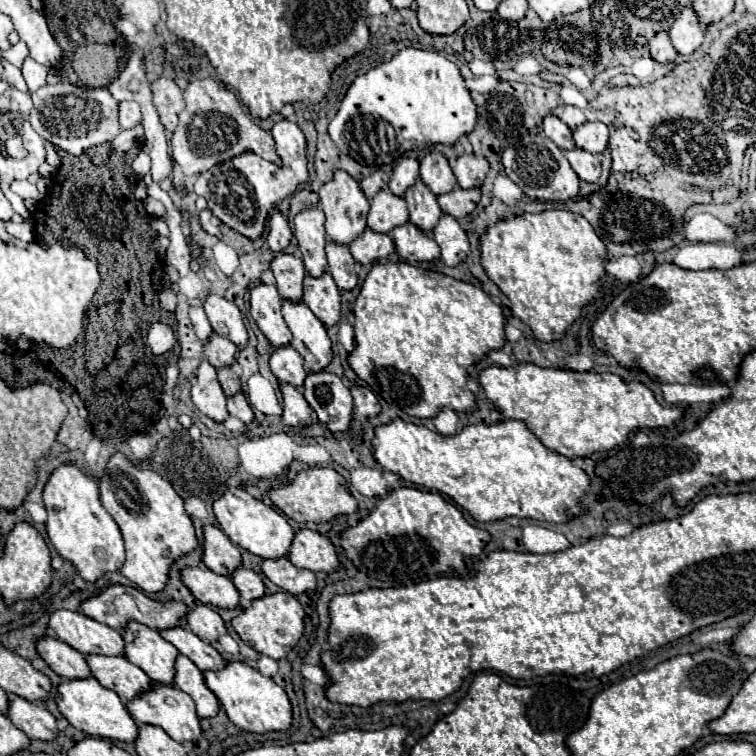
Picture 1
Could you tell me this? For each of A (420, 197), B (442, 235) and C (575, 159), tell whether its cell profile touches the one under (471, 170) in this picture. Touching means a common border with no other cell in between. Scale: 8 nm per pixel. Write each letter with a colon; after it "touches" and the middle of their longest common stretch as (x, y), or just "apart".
A: apart
B: apart
C: apart

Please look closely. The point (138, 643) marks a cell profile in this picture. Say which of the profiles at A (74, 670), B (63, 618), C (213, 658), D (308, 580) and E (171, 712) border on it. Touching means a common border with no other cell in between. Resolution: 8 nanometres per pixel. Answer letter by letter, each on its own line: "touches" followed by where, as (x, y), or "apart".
A: apart
B: touches (123, 643)
C: touches (167, 641)
D: apart
E: touches (162, 682)

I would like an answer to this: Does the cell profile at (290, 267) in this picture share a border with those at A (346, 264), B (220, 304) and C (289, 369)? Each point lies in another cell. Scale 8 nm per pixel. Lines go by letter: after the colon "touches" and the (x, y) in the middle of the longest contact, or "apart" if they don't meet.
A: apart
B: apart
C: apart

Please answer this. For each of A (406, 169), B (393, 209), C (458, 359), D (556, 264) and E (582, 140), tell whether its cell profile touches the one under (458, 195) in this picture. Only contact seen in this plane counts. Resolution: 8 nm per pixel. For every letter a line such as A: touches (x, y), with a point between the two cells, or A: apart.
A: apart
B: apart
C: apart
D: apart
E: apart

